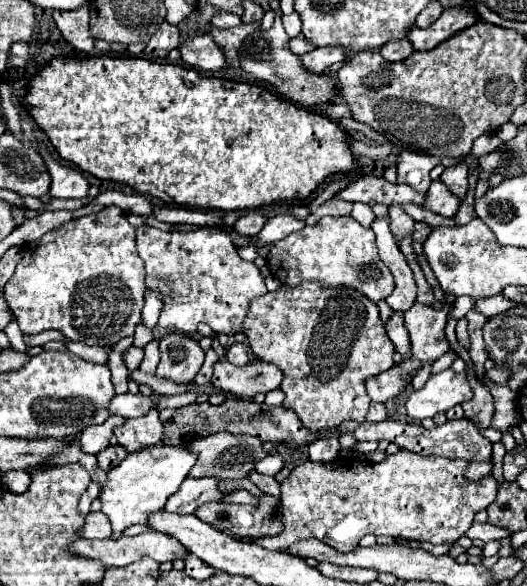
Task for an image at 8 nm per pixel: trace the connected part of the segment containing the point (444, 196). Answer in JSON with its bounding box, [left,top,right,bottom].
[423,181,459,217]

